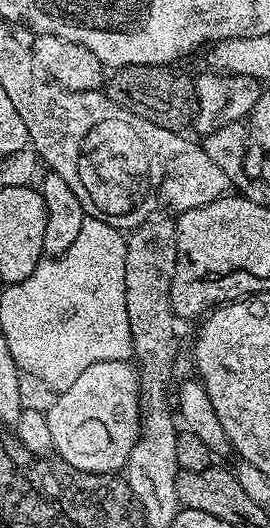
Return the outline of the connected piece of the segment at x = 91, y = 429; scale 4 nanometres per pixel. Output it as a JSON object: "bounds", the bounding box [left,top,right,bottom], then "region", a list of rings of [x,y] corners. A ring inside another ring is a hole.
{"bounds":[46,358,140,473],"region":[[[105,358],[102,362],[91,364],[82,370],[82,374],[78,374],[78,378],[74,378],[74,382],[70,387],[61,391],[56,397],[57,400],[53,402],[49,408],[46,408],[46,415],[48,418],[48,425],[50,426],[50,438],[52,439],[52,446],[55,455],[66,461],[70,466],[74,466],[78,470],[94,471],[95,473],[105,473],[106,471],[118,471],[120,469],[127,469],[128,459],[130,458],[130,450],[136,444],[136,439],[140,437],[140,373],[129,361],[124,358]]]}

